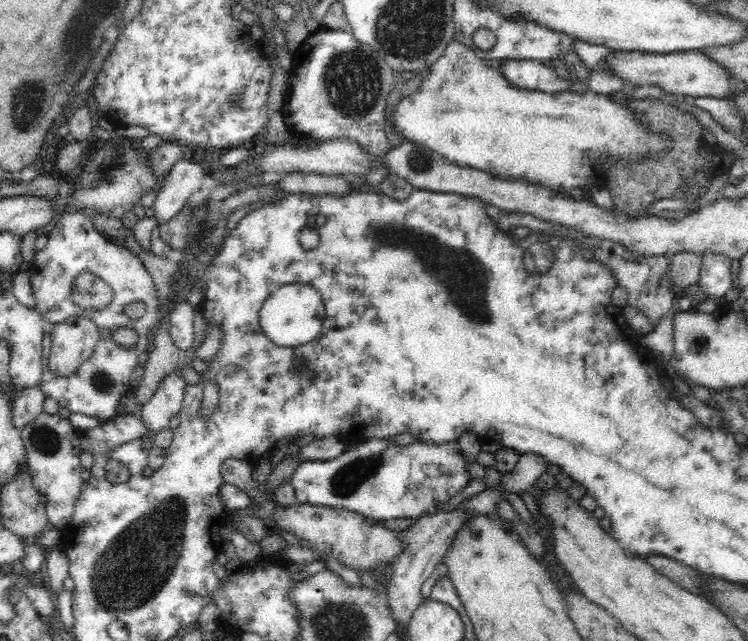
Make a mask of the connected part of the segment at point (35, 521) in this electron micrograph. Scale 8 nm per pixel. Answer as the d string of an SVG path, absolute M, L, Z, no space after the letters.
M24 467L1 488L1 524L22 542L49 527L46 499L34 488L29 469Z

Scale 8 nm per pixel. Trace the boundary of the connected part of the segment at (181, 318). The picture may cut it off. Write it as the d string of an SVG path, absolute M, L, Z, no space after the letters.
M182 302L171 312L169 333L174 344L186 354L194 344L195 309L187 302Z

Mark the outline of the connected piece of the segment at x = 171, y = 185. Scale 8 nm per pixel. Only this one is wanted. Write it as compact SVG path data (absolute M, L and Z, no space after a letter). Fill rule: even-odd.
M182 158L172 165L150 211L159 225L165 224L185 208L190 194L200 190L204 177L203 168L195 160Z

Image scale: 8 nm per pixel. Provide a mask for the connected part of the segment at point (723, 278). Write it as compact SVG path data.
M706 254L702 258L697 285L711 297L724 297L732 288L731 259L720 254Z

